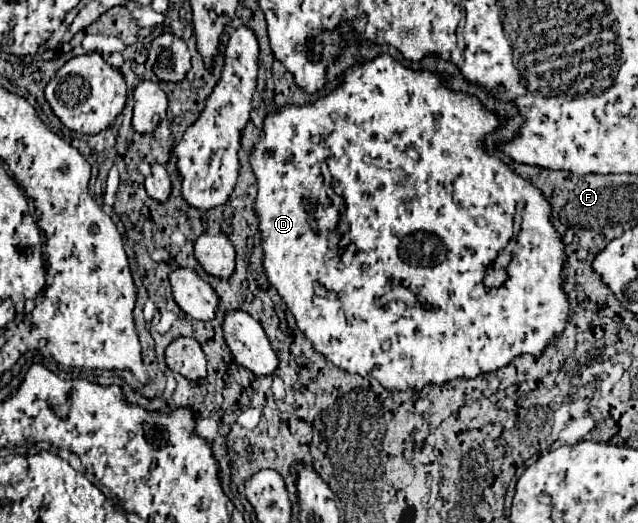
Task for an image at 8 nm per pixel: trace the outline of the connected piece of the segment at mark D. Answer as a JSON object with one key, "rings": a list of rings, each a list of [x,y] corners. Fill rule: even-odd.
{"rings":[[[383,53],[375,59],[357,59],[353,67],[349,67],[347,71],[341,73],[341,81],[337,85],[337,89],[333,89],[329,95],[325,97],[319,97],[315,103],[311,105],[285,105],[281,109],[277,109],[275,113],[267,113],[265,121],[263,121],[263,135],[259,137],[259,141],[255,143],[251,155],[249,155],[249,163],[253,167],[253,173],[257,177],[257,199],[255,199],[255,213],[259,217],[259,231],[261,231],[261,251],[263,251],[263,271],[269,279],[269,283],[279,291],[279,295],[285,299],[285,305],[287,309],[295,315],[297,319],[297,327],[299,331],[313,343],[313,349],[317,353],[321,353],[329,363],[333,363],[335,367],[339,367],[341,371],[345,373],[351,373],[351,375],[361,375],[361,377],[371,377],[371,379],[377,379],[387,391],[395,393],[395,391],[405,391],[405,389],[413,389],[413,391],[421,391],[425,385],[443,385],[451,379],[473,379],[473,377],[483,377],[483,375],[489,375],[501,367],[507,367],[513,359],[517,359],[519,355],[533,355],[533,357],[541,357],[545,353],[545,349],[553,343],[555,337],[559,337],[563,333],[563,329],[567,327],[567,323],[571,321],[573,317],[573,309],[569,305],[569,297],[563,289],[565,285],[565,263],[567,263],[567,253],[565,253],[565,243],[561,239],[561,235],[557,233],[555,225],[551,223],[551,205],[544,195],[532,184],[523,179],[519,173],[515,173],[509,165],[505,165],[499,157],[487,153],[483,149],[483,141],[485,141],[485,135],[497,131],[501,125],[505,125],[505,117],[499,117],[495,111],[487,109],[475,95],[469,95],[469,93],[463,93],[463,91],[455,91],[451,87],[447,87],[447,81],[441,73],[435,73],[435,71],[413,71],[405,65],[401,65],[399,61],[395,61],[389,53]],[[523,191],[524,195],[524,210],[522,212],[522,223],[519,234],[517,235],[517,246],[513,250],[513,261],[511,261],[511,267],[509,267],[509,279],[505,281],[503,287],[499,289],[485,289],[483,287],[483,277],[485,277],[485,271],[487,267],[491,267],[497,259],[499,253],[503,253],[503,249],[509,245],[511,237],[513,237],[513,217],[515,217],[515,205],[523,199],[521,195]],[[349,245],[355,247],[355,253],[353,253],[353,261],[351,263],[345,263],[343,257],[349,249]]]}

